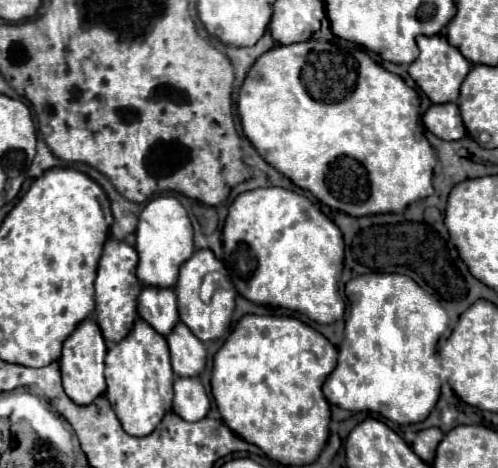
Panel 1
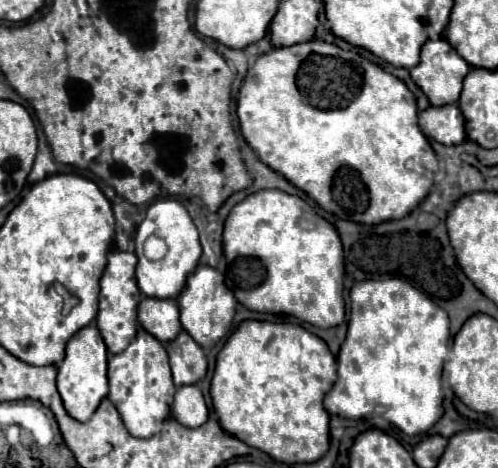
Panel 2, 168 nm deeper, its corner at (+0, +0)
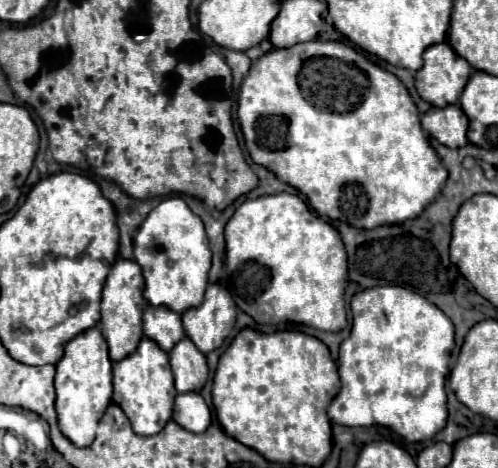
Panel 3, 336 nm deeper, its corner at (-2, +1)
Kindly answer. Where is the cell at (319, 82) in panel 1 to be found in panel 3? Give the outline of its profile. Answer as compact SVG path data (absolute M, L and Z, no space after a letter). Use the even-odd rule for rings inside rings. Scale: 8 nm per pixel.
M316 39L290 49L272 49L262 55L242 81L237 115L254 163L304 193L322 217L346 221L358 229L414 219L434 201L448 177L448 171L422 131L420 113L408 89L396 75L344 43Z

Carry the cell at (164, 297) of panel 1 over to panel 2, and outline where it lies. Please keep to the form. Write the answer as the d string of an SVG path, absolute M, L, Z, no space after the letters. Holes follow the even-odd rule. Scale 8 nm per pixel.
M144 298L138 306L138 322L160 342L174 340L182 330L178 304L172 298Z

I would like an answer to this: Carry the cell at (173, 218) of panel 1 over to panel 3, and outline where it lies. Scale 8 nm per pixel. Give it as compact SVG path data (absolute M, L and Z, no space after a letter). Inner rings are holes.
M180 197L164 199L156 209L150 211L134 237L134 259L144 271L144 297L150 305L184 313L186 309L198 307L204 301L212 251L202 219L194 215Z

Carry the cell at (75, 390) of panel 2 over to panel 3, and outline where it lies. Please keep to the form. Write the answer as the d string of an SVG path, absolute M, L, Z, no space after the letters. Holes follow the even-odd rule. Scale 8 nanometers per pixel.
M98 327L80 333L66 345L64 357L56 363L56 413L58 427L66 439L76 447L92 445L106 407L112 399L112 361L108 357L108 345Z

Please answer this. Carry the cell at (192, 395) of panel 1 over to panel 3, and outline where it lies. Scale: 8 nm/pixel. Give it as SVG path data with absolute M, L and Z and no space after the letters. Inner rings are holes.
M180 393L174 401L172 419L192 433L204 433L210 425L210 409L200 393Z

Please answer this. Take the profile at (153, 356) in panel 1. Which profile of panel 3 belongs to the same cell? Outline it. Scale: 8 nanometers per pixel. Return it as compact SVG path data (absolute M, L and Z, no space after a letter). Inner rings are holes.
M142 339L138 349L112 365L114 373L114 397L112 401L126 413L132 429L138 435L156 435L172 417L172 405L176 397L176 387L172 379L172 369L168 363L168 353L156 347L152 339Z

